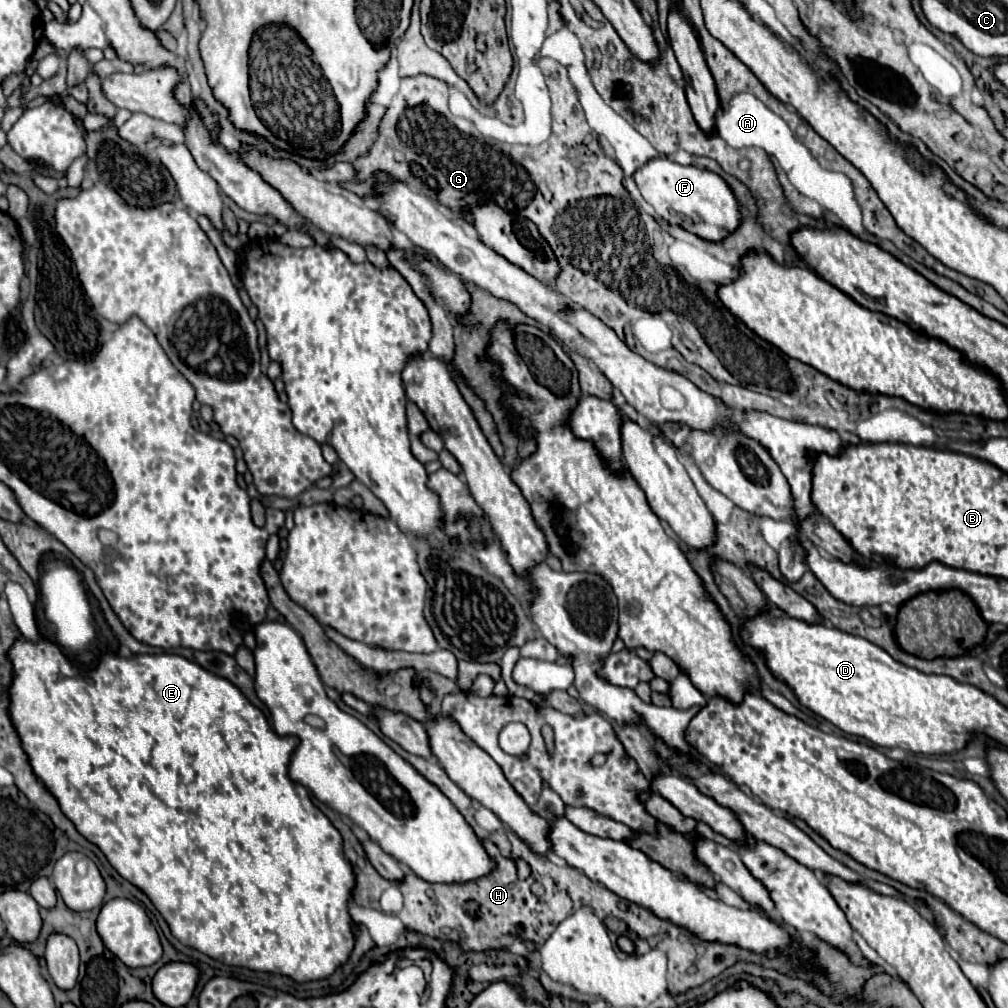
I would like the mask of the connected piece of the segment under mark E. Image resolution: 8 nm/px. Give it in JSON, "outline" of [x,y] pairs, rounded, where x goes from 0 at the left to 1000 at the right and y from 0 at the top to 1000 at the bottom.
{"outline":[[[19,632],[9,646],[9,654],[15,664],[15,674],[9,682],[9,709],[17,727],[21,729],[23,743],[29,749],[35,769],[57,791],[63,807],[74,816],[76,824],[102,844],[106,854],[122,872],[138,880],[150,892],[154,902],[166,914],[170,926],[182,938],[191,939],[223,957],[283,967],[295,975],[322,971],[344,955],[352,939],[350,912],[346,906],[346,894],[350,892],[352,882],[352,866],[340,848],[338,826],[311,799],[307,785],[299,777],[287,773],[289,747],[297,739],[295,731],[275,729],[267,721],[263,709],[251,701],[231,678],[225,678],[225,674],[215,672],[178,650],[132,650],[130,654],[102,650],[96,664],[84,666],[70,658],[70,654],[64,652],[55,638],[43,634],[33,638]]]}

